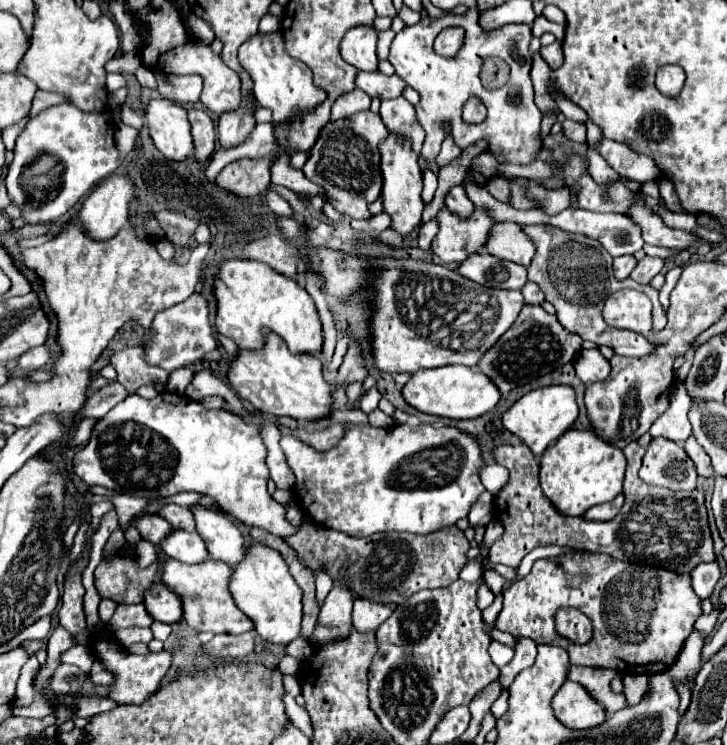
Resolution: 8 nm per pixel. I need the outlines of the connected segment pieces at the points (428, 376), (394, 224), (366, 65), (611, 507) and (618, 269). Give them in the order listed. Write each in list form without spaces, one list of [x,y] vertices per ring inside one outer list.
[[[444,366],[434,370],[418,370],[404,384],[402,396],[412,408],[424,414],[458,418],[458,420],[478,418],[490,412],[500,400],[500,392],[490,382],[490,378],[482,374],[478,368],[468,368],[468,366]]]
[[[390,134],[382,142],[380,154],[382,154],[380,168],[382,168],[382,176],[384,176],[384,188],[382,188],[384,212],[392,218],[390,228],[394,232],[400,232],[406,238],[412,232],[416,232],[422,224],[424,202],[422,202],[422,168],[418,164],[420,156],[412,152],[410,144],[398,144],[394,134]]]
[[[358,26],[346,32],[340,44],[342,58],[356,66],[358,70],[374,72],[378,70],[378,56],[376,56],[376,30],[368,26]]]
[[[618,498],[612,500],[612,502],[606,502],[606,504],[598,504],[598,506],[592,506],[586,510],[586,520],[612,520],[616,514],[618,514]]]
[[[620,256],[620,258],[614,258],[614,276],[618,280],[624,280],[630,276],[630,272],[634,270],[636,266],[636,258],[634,256]]]

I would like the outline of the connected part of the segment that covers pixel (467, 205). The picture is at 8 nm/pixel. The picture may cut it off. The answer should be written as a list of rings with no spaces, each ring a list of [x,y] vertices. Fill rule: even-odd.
[[[454,186],[446,194],[446,208],[454,210],[456,214],[462,214],[462,218],[468,218],[470,210],[474,210],[474,204],[470,202],[470,198],[466,196],[466,190],[462,186]]]

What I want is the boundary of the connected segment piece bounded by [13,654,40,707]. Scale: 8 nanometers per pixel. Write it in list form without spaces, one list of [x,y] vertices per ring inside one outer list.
[[[33,654],[22,667],[20,677],[17,682],[16,694],[13,703],[18,707],[30,705],[37,695],[33,681],[38,672],[40,664]]]

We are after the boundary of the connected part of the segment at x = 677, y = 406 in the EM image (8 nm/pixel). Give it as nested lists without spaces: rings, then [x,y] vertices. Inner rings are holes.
[[[678,384],[674,388],[674,392],[670,394],[670,406],[668,406],[668,410],[662,414],[664,420],[656,420],[654,426],[650,428],[650,434],[652,436],[670,438],[670,440],[682,446],[692,433],[687,416],[690,406],[691,400],[688,398],[684,386]]]

